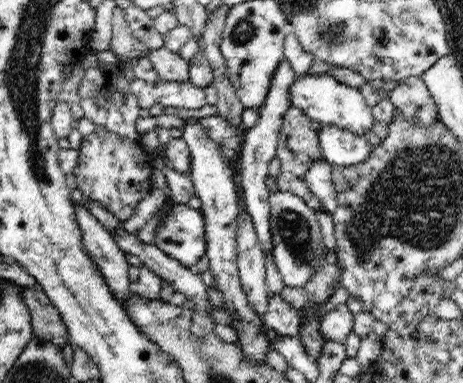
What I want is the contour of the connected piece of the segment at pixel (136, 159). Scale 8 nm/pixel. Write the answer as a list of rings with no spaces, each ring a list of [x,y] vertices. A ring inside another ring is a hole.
[[[102,125],[90,135],[83,137],[74,175],[77,187],[83,191],[85,199],[99,204],[114,217],[126,221],[139,201],[142,201],[152,188],[154,176],[153,159],[140,142],[123,137],[105,129]]]

